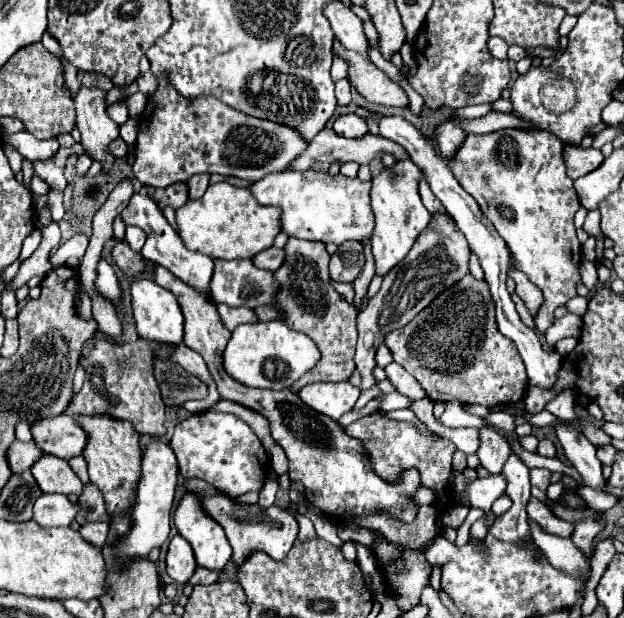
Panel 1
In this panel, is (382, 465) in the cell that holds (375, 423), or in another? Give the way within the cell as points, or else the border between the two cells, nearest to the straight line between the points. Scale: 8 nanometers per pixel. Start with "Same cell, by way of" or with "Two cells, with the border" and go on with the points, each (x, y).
Same cell, by way of (378, 444)

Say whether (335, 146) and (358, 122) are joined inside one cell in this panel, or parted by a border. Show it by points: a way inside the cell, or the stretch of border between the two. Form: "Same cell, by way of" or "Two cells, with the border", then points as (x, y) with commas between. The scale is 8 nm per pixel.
Two cells, with the border (333, 129), (335, 130), (335, 133), (337, 135), (349, 139), (360, 139), (370, 133)

